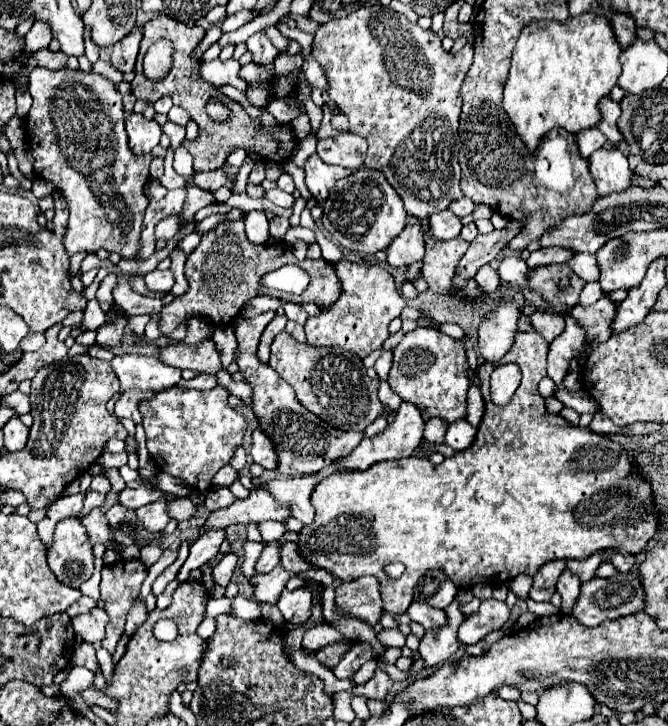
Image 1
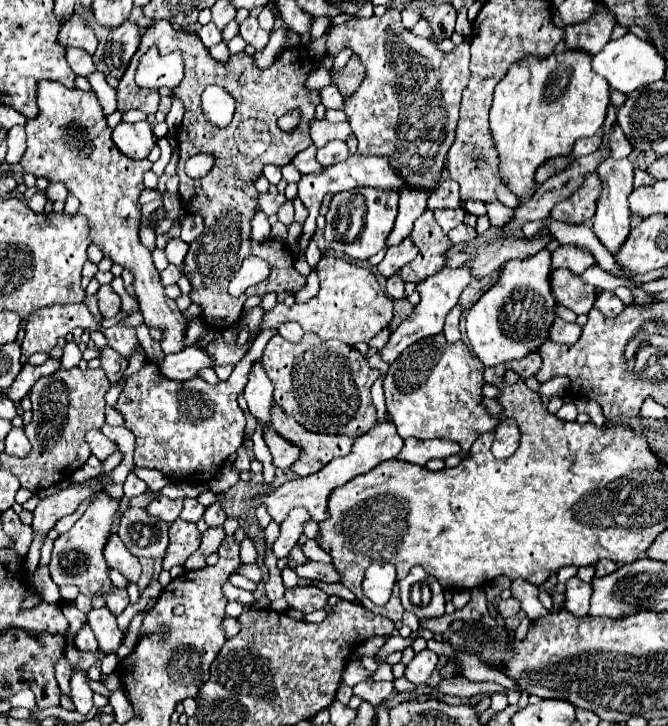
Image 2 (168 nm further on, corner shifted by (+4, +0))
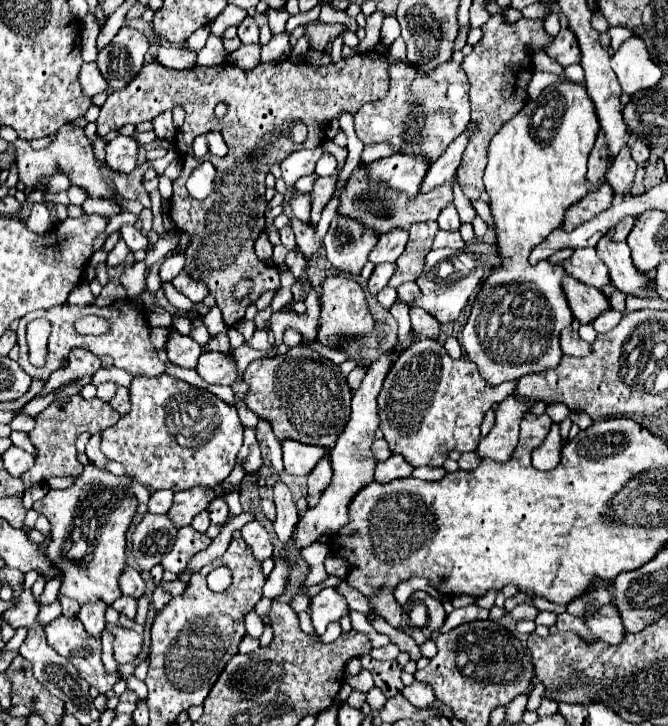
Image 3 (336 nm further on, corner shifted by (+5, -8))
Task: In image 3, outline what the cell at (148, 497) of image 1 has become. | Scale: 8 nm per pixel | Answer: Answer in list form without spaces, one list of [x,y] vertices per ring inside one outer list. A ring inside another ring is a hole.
[[[158,490],[148,500],[148,512],[150,514],[166,514],[172,504],[172,492],[170,490]]]

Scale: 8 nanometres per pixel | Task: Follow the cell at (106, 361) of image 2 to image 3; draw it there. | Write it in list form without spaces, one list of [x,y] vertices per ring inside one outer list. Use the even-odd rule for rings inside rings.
[[[120,384],[116,386],[116,394],[110,400],[110,406],[120,414],[126,414],[130,410],[130,400],[128,400],[128,388],[126,386],[120,386]]]

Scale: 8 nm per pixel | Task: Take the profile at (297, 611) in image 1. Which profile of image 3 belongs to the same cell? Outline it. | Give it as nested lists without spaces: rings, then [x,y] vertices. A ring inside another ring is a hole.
[[[324,588],[320,594],[312,598],[310,604],[310,618],[318,634],[324,634],[326,626],[334,620],[340,620],[346,612],[348,612],[348,604],[334,588]]]

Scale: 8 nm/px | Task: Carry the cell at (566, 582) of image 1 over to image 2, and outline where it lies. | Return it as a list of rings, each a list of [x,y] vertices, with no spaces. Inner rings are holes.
[[[571,578],[567,582],[567,590],[565,590],[565,610],[569,610],[573,616],[577,618],[585,618],[589,616],[589,600],[591,600],[591,594],[593,594],[593,588],[591,584],[585,584],[581,582],[579,578]]]

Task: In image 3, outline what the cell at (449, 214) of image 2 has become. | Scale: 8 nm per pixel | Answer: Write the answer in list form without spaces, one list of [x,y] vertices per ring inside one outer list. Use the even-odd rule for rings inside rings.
[[[452,204],[440,212],[438,224],[440,224],[440,230],[444,230],[444,232],[454,232],[460,228],[460,216]]]

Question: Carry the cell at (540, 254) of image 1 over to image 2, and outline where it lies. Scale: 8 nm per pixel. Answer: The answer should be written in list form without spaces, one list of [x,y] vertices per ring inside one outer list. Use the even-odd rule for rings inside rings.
[[[559,246],[553,254],[553,268],[569,268],[575,274],[583,274],[587,268],[595,266],[595,258],[589,248],[581,246]]]

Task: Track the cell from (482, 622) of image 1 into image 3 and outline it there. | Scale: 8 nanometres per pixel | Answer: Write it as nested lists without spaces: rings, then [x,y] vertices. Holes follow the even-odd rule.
[[[520,604],[520,606],[516,606],[516,608],[510,612],[510,616],[512,616],[514,620],[534,620],[536,614],[538,614],[538,608],[528,606],[528,604]]]

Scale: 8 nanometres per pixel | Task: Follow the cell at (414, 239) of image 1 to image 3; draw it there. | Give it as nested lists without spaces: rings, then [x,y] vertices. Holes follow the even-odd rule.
[[[384,262],[384,264],[378,264],[378,266],[374,268],[370,280],[368,280],[368,290],[370,290],[372,294],[378,294],[378,292],[388,284],[390,276],[394,274],[394,268],[396,268],[396,264],[386,264],[386,262]]]

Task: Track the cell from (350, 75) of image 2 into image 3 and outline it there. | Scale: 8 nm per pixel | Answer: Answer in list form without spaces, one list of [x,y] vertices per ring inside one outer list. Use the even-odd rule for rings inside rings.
[[[370,52],[370,54],[360,54],[348,60],[340,60],[336,64],[328,66],[312,66],[308,62],[290,62],[290,60],[280,60],[280,62],[268,62],[268,64],[258,64],[254,70],[242,70],[234,64],[218,64],[212,68],[206,66],[194,66],[188,70],[174,70],[162,66],[158,60],[146,64],[142,72],[122,90],[110,92],[108,100],[100,108],[98,116],[98,134],[106,136],[110,130],[120,130],[124,124],[140,124],[140,122],[152,121],[167,109],[172,109],[174,104],[180,102],[186,110],[186,120],[182,128],[176,132],[174,144],[176,150],[182,156],[182,174],[174,182],[174,194],[170,200],[170,218],[176,222],[176,226],[192,236],[190,246],[186,248],[186,272],[190,278],[202,280],[208,286],[208,294],[216,298],[218,308],[222,310],[224,324],[234,328],[244,318],[244,310],[248,304],[254,304],[264,292],[268,290],[278,290],[280,288],[280,274],[274,264],[266,264],[258,260],[254,252],[254,242],[260,236],[264,228],[264,212],[266,212],[266,200],[264,200],[264,176],[274,164],[282,164],[286,156],[290,156],[294,150],[300,148],[316,148],[324,140],[324,128],[328,122],[338,118],[340,112],[350,112],[356,114],[360,106],[380,100],[388,92],[388,72],[386,72],[386,58],[382,54]],[[218,102],[228,104],[228,114],[218,120],[214,116],[214,108]],[[294,120],[304,120],[308,126],[308,138],[304,144],[292,144],[288,142],[288,132],[294,124]],[[206,132],[220,132],[222,138],[228,144],[228,154],[224,158],[218,158],[212,162],[216,166],[216,180],[214,180],[214,192],[204,198],[204,200],[194,200],[186,194],[186,178],[188,174],[196,168],[196,156],[192,152],[192,140],[196,134],[206,134]],[[240,278],[252,278],[254,280],[254,290],[250,296],[246,296],[242,302],[236,302],[232,298],[232,288]]]

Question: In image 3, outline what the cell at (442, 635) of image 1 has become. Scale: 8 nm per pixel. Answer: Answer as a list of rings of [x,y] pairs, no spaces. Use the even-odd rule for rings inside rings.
[[[414,680],[410,686],[406,686],[402,690],[404,698],[408,698],[416,708],[430,708],[434,698],[434,692],[430,688],[430,684],[422,684],[420,680]]]

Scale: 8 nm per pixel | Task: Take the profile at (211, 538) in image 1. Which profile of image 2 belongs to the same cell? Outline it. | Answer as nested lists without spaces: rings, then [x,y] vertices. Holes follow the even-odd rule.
[[[211,504],[207,510],[205,510],[205,522],[211,526],[211,528],[215,528],[215,526],[223,526],[223,522],[225,522],[225,512],[223,512],[223,508],[219,506],[219,504]]]

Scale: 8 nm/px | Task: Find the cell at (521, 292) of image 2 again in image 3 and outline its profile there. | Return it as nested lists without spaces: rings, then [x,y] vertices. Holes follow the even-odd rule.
[[[562,78],[552,88],[544,90],[538,100],[530,100],[526,108],[522,108],[522,112],[502,124],[502,128],[492,136],[488,144],[484,186],[490,194],[490,208],[504,264],[488,276],[482,290],[478,292],[468,324],[462,330],[462,346],[466,350],[466,356],[478,366],[480,376],[490,386],[502,384],[506,380],[518,380],[526,374],[542,372],[546,368],[554,368],[562,358],[558,336],[560,330],[570,326],[570,322],[574,320],[560,284],[566,272],[560,266],[552,266],[550,262],[538,262],[536,266],[530,266],[528,254],[530,248],[540,244],[552,230],[562,224],[566,208],[586,196],[586,162],[598,132],[598,116],[594,112],[594,102],[590,100],[586,86]]]

